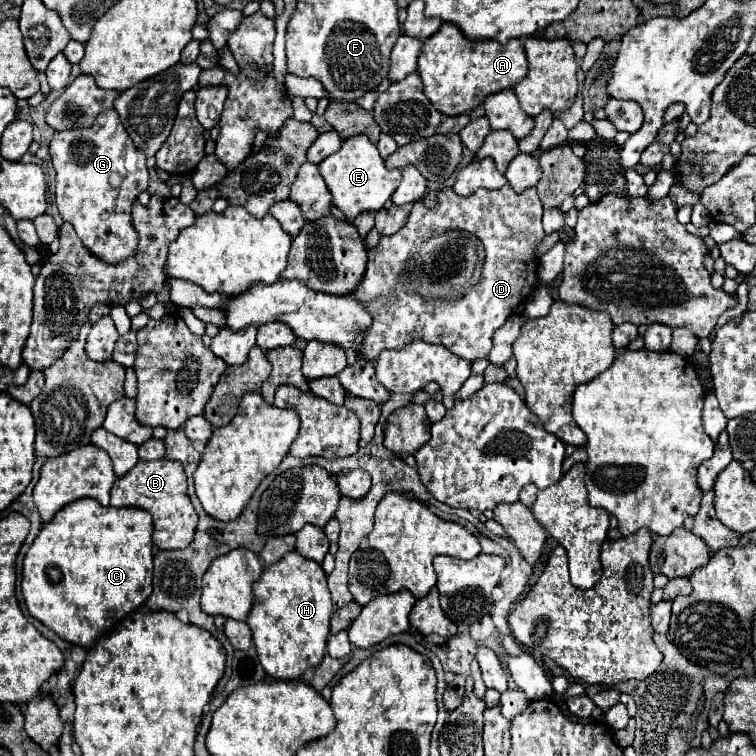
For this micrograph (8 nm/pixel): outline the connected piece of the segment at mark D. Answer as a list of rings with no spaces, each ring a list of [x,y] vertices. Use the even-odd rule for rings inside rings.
[[[503,185],[495,191],[479,189],[469,197],[459,197],[451,187],[441,187],[437,189],[433,207],[427,207],[423,199],[415,201],[405,227],[401,227],[395,235],[381,237],[379,245],[369,251],[361,285],[351,291],[351,297],[355,297],[373,315],[371,327],[361,333],[363,339],[359,355],[375,361],[383,349],[399,349],[411,345],[413,341],[425,341],[445,345],[451,353],[467,361],[485,359],[491,351],[493,333],[539,285],[535,247],[545,237],[541,217],[543,207],[537,191],[527,189],[523,193],[515,193],[511,185]],[[449,229],[463,229],[481,239],[487,257],[483,261],[483,277],[479,285],[471,287],[469,295],[457,301],[427,301],[415,293],[409,293],[409,301],[397,301],[405,289],[399,275],[409,257],[415,255],[417,247],[427,241],[433,231],[443,233]]]

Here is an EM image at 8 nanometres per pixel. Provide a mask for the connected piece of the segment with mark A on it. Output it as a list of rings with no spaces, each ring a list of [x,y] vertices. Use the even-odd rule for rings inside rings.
[[[443,23],[435,35],[425,39],[421,53],[419,53],[419,67],[417,73],[423,81],[423,91],[429,101],[443,113],[443,115],[461,115],[473,111],[477,105],[485,101],[487,95],[497,93],[507,87],[515,87],[527,75],[527,57],[519,43],[519,39],[511,39],[507,45],[501,45],[493,39],[467,39],[457,25]]]

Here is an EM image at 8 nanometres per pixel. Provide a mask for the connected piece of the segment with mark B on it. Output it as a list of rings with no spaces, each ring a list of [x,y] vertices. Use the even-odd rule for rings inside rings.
[[[139,461],[123,477],[117,477],[111,489],[113,507],[141,507],[153,515],[153,543],[159,549],[185,549],[197,527],[197,513],[187,495],[187,479],[179,461]]]

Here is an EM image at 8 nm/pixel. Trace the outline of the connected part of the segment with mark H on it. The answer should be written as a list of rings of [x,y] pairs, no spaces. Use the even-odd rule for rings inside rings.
[[[297,551],[287,553],[283,561],[267,565],[253,585],[255,603],[247,615],[247,625],[253,633],[253,643],[259,661],[269,677],[273,679],[299,679],[307,667],[317,667],[325,655],[325,645],[329,639],[329,619],[333,613],[331,595],[327,589],[327,577],[319,563],[299,555]]]

